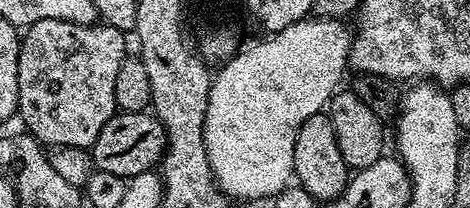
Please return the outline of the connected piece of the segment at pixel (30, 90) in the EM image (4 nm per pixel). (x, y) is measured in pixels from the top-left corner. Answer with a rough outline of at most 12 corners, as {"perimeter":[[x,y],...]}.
{"perimeter":[[45,18],[19,45],[18,119],[86,148],[117,111],[128,37]]}

